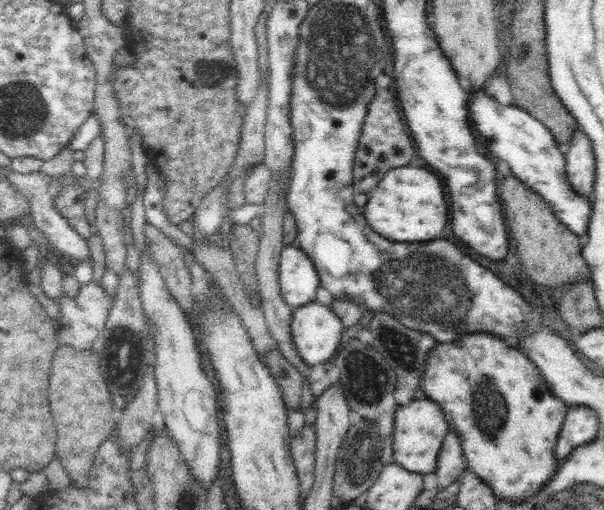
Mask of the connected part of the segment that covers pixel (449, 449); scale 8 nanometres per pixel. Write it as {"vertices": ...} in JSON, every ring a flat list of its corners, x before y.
{"vertices":[[449,430,444,438,435,469,438,489,459,481,467,469,467,461,457,433]]}

